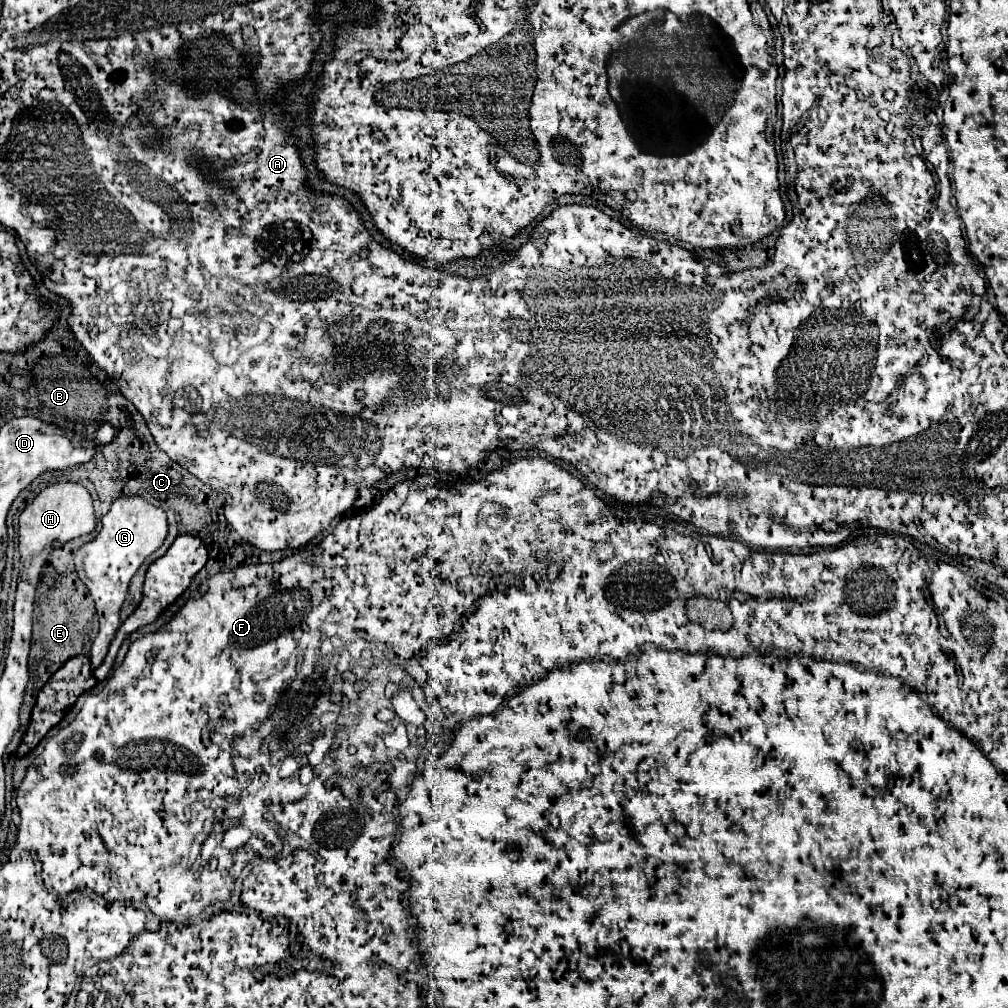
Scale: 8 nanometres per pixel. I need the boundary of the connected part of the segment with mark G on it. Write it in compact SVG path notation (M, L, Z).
M141 496L117 498L113 502L111 510L101 518L101 524L103 526L101 526L97 538L83 544L75 554L75 570L77 570L79 578L83 580L83 584L89 588L89 592L95 600L97 614L99 614L99 634L91 646L91 666L93 668L97 668L103 662L103 658L109 650L109 644L111 644L117 628L121 626L119 610L127 596L129 580L135 576L135 572L143 564L143 560L163 544L167 530L169 530L165 512L159 506L145 502Z

